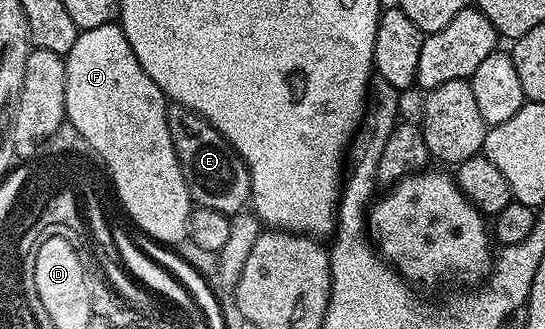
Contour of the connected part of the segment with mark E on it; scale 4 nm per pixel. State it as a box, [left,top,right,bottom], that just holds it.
[164,104,252,216]

